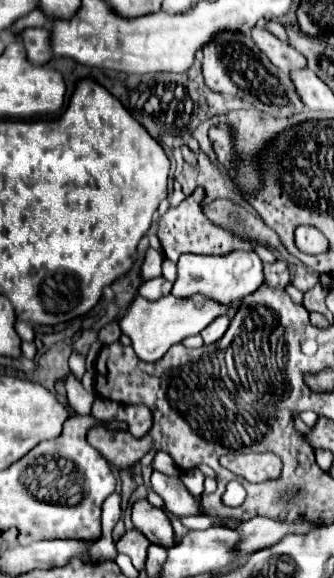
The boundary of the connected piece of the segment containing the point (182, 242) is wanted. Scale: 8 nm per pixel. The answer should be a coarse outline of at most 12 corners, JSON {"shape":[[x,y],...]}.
{"shape":[[203,190],[167,210],[159,240],[173,262],[181,254],[253,248],[211,224]]}

